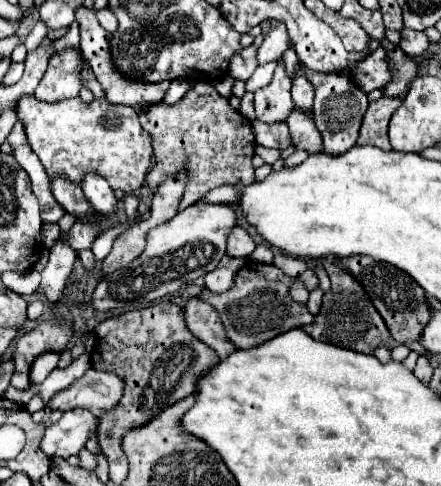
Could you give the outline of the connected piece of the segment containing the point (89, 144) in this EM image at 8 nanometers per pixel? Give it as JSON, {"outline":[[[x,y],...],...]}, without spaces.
{"outline":[[[24,95],[16,103],[18,121],[24,125],[24,133],[32,151],[40,157],[48,177],[64,177],[72,183],[80,183],[86,173],[98,173],[104,177],[112,189],[122,189],[124,193],[132,193],[142,187],[144,177],[150,169],[152,159],[152,141],[150,135],[140,127],[138,113],[126,105],[114,105],[108,99],[94,99],[92,103],[84,103],[80,97],[46,103],[38,101],[34,95]]]}

